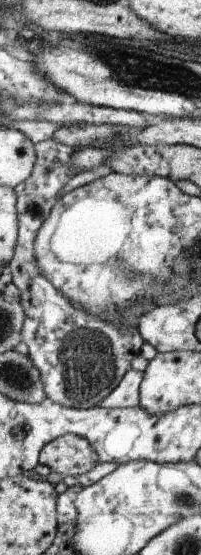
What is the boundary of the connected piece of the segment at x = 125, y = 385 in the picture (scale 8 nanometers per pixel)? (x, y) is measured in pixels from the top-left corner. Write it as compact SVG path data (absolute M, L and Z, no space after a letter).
M130 369L130 372L120 382L120 386L102 400L100 407L107 409L134 408L141 404L140 388L144 380L144 372Z

